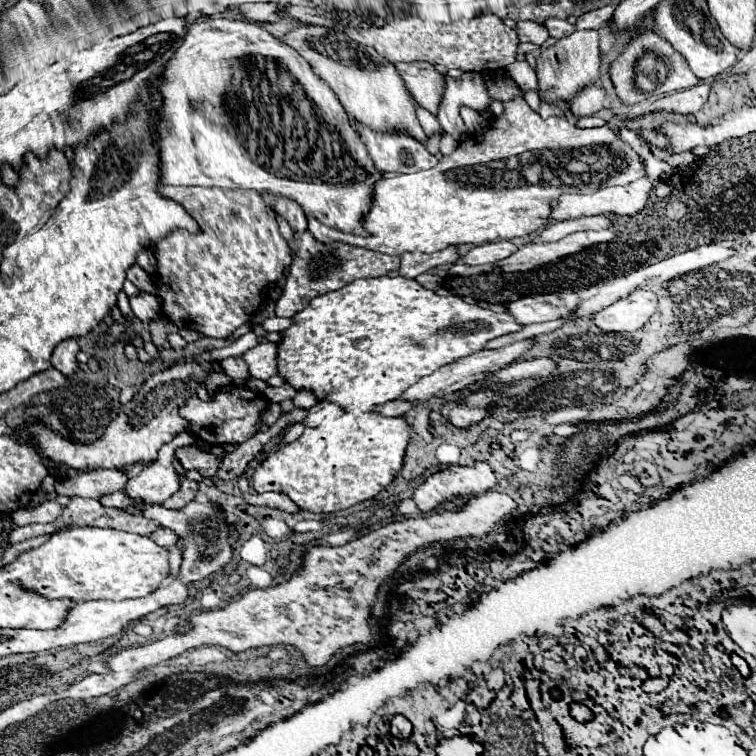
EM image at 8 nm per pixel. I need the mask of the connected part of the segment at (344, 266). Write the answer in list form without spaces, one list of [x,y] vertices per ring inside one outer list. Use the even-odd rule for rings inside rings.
[[[308,230],[302,234],[294,234],[294,240],[290,242],[292,248],[292,264],[286,278],[284,292],[280,300],[276,302],[276,316],[292,318],[300,310],[304,310],[312,298],[320,294],[328,294],[332,290],[340,290],[340,286],[346,286],[348,282],[354,282],[358,278],[378,278],[392,270],[400,268],[400,258],[390,254],[380,254],[374,250],[364,250],[358,246],[348,246],[344,242],[332,242],[324,244],[318,242]],[[330,254],[336,254],[338,264],[334,266],[334,258]]]

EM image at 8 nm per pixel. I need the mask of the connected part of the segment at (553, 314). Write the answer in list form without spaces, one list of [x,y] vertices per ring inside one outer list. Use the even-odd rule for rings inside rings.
[[[550,292],[520,298],[508,306],[508,312],[516,318],[516,322],[532,324],[568,316],[578,304],[580,296],[576,292]]]

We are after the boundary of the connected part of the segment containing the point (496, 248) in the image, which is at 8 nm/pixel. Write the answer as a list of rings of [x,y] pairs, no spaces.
[[[508,240],[500,242],[488,242],[482,246],[470,248],[470,252],[462,258],[464,264],[494,264],[498,260],[508,258],[512,252],[516,252],[516,246]]]

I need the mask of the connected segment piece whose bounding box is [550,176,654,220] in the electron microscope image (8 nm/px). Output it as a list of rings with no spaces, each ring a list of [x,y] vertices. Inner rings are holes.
[[[640,178],[626,186],[600,188],[594,194],[564,194],[552,204],[552,220],[570,220],[594,214],[638,214],[652,192],[650,178]]]

